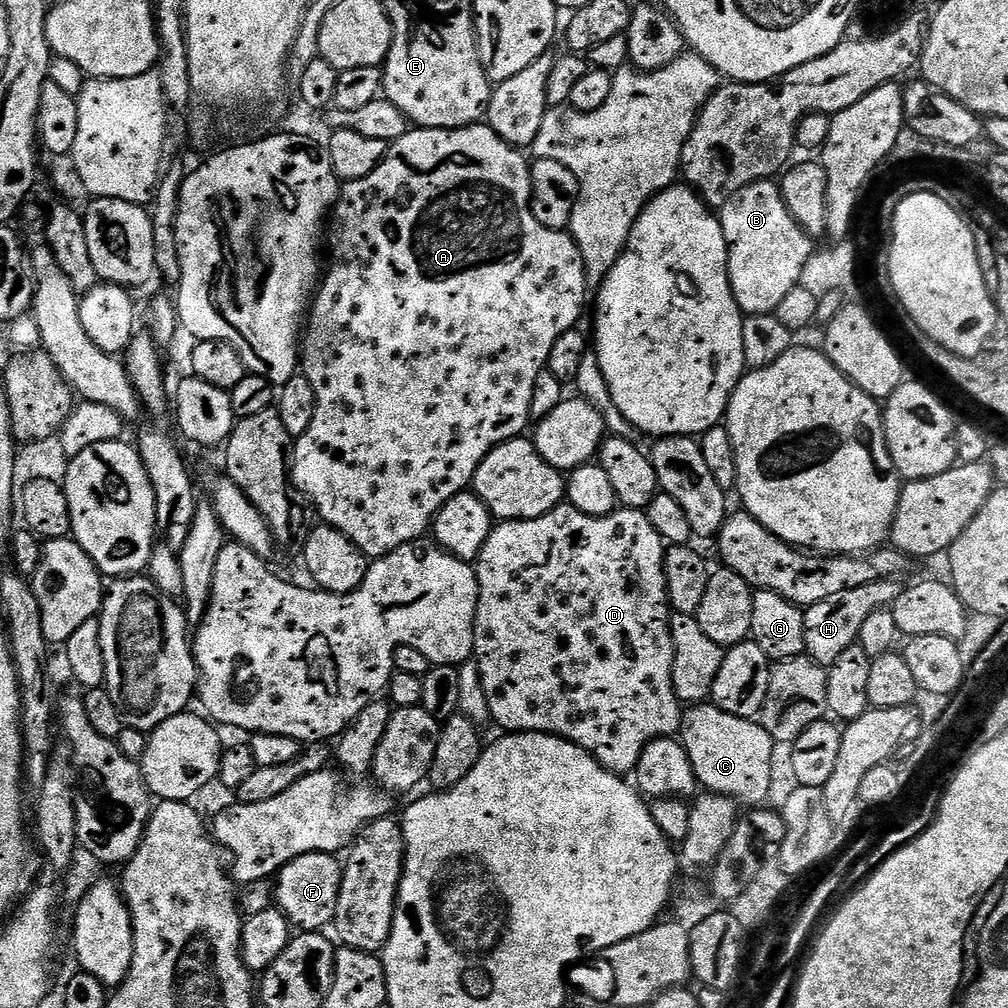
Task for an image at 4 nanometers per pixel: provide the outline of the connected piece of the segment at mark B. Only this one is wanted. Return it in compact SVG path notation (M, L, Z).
M771 179L759 180L738 190L718 210L720 225L728 243L728 277L740 311L750 316L767 316L775 313L778 302L801 283L803 266L814 253L813 239L800 227L790 214L780 193L779 183Z

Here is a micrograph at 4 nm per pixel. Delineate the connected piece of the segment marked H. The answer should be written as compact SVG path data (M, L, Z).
M894 578L875 580L872 583L844 590L814 603L804 613L806 626L805 653L820 665L830 668L840 658L842 652L859 639L866 618L879 608L887 607L896 600L901 583Z

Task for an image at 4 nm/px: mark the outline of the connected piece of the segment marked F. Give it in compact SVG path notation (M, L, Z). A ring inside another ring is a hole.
M333 853L302 854L280 869L274 877L274 904L300 932L318 932L336 919L340 884L344 880L342 864Z

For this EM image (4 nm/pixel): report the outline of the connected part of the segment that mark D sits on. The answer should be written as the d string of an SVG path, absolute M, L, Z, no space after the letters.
M562 502L554 510L533 520L506 520L497 523L476 555L474 567L480 587L476 603L474 661L480 671L482 690L489 702L491 723L505 733L549 732L589 752L597 762L617 774L635 773L642 750L652 740L672 738L679 733L682 701L676 696L672 681L673 642L668 583L664 573L666 542L654 530L647 511L617 507L609 516L582 514L573 504Z

